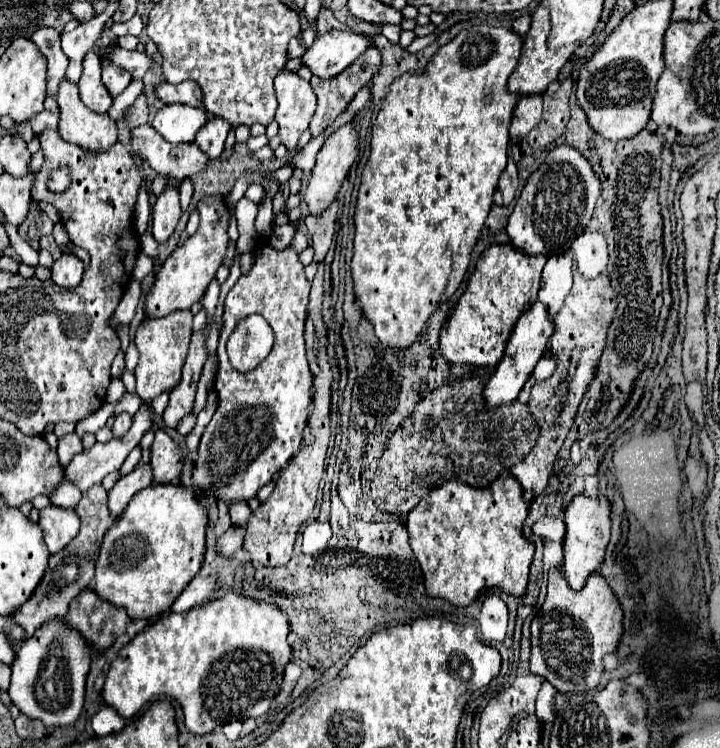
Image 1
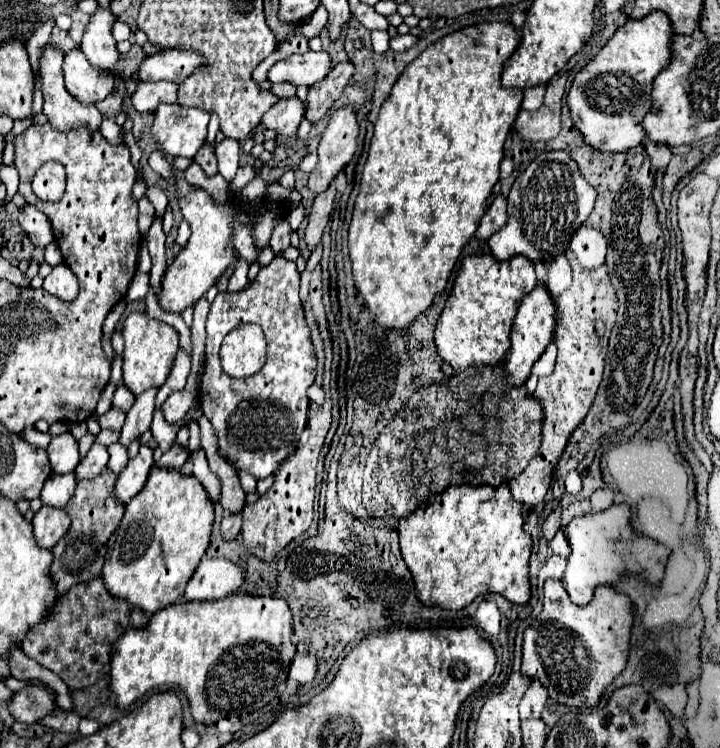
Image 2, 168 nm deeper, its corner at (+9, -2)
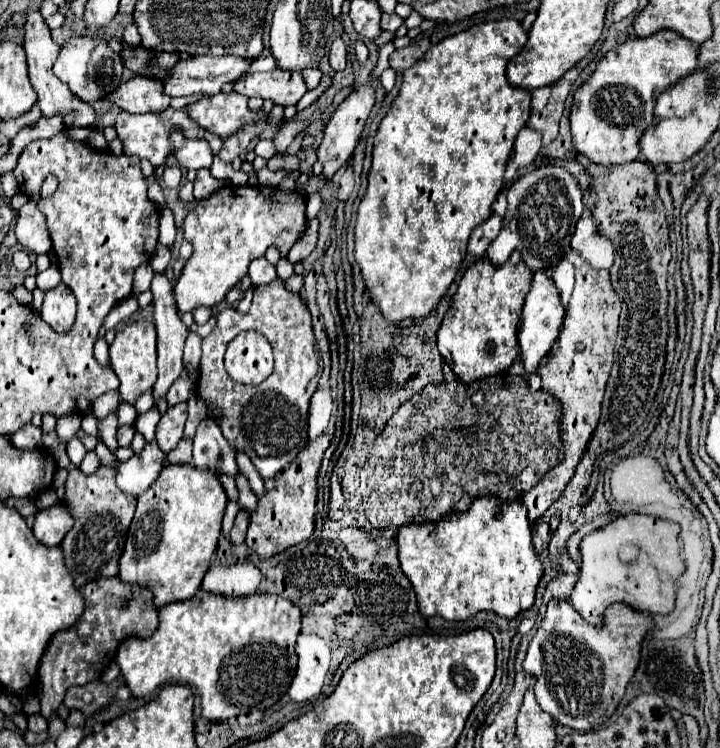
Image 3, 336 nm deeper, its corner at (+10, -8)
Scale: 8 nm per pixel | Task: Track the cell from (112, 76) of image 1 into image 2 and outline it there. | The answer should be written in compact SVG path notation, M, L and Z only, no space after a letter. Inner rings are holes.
M99 8L93 16L91 22L83 34L81 50L87 56L89 64L95 68L101 68L105 72L115 72L115 64L119 62L121 54L117 50L117 42L111 36L111 24L115 16L111 10Z

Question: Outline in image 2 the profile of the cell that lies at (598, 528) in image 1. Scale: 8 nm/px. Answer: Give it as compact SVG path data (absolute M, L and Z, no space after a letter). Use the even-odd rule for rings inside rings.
M613 504L603 512L575 516L567 524L565 536L569 540L571 554L567 558L563 584L573 604L579 604L579 606L589 604L593 590L601 584L613 584L623 570L629 570L633 574L643 574L653 584L657 584L663 578L663 568L667 562L669 550L665 546L657 548L659 542L633 532L633 528L629 526L629 516L631 516L629 506Z

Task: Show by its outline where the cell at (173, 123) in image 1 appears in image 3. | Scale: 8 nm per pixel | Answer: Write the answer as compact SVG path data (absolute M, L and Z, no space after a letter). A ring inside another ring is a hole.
M178 132L178 134L172 134L172 142L176 146L174 156L182 168L200 170L200 168L212 166L214 154L206 140L188 140L188 138L180 136L180 132Z

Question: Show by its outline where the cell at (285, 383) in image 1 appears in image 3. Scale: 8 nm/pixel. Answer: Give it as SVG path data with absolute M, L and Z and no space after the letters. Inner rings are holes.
M274 280L272 284L266 286L256 286L254 288L254 298L252 298L252 306L248 314L240 314L238 310L222 310L216 316L216 326L214 330L204 338L202 342L202 360L200 360L200 378L198 378L198 396L212 404L218 406L224 416L218 422L220 428L224 430L226 440L236 448L242 450L250 456L252 464L258 468L260 476L266 478L274 478L280 470L286 468L286 464L290 464L306 446L306 438L308 438L308 406L310 406L310 398L316 392L316 384L318 384L318 354L314 350L314 334L312 334L312 316L304 304L304 300L298 294L292 294L284 288L284 280ZM246 330L258 330L262 332L268 342L274 348L274 372L270 378L266 378L262 384L258 386L244 386L238 384L234 380L230 380L230 376L224 370L224 352L226 346L230 344L232 338L236 338L240 332Z

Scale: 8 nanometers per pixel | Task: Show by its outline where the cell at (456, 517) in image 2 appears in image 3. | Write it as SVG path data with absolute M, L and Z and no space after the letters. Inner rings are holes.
M490 496L478 498L466 514L450 514L440 522L400 526L396 542L400 566L412 582L420 614L426 618L442 616L444 620L464 620L480 610L492 610L502 618L516 618L534 604L536 586L544 574L542 560L532 544L528 514L520 500L504 504Z

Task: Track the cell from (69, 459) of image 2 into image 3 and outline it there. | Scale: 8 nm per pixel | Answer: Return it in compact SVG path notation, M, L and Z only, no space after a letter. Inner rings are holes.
M64 414L64 418L58 418L56 424L56 434L62 442L68 442L76 436L76 432L80 430L80 414Z

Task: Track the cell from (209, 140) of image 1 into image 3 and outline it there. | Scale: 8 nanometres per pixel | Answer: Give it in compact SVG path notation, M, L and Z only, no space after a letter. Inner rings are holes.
M200 170L196 174L196 180L194 180L194 198L196 200L202 200L202 198L210 198L216 190L222 188L222 182L216 180L210 170Z

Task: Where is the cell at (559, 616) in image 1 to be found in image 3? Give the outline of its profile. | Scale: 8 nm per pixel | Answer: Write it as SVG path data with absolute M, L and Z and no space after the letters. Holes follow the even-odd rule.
M552 600L546 618L528 646L524 670L536 678L536 702L558 724L578 732L604 726L616 712L636 666L646 632L654 626L648 612L628 610L626 604L612 604L604 614L604 628L596 630L568 600ZM588 652L594 658L588 658Z

